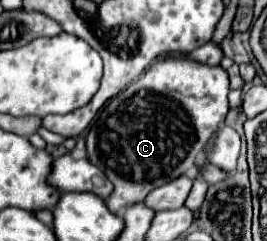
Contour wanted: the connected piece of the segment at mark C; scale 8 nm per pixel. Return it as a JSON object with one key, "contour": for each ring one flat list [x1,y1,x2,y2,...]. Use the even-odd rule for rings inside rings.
{"contour":[[167,56,163,60,155,60,145,74,107,102,95,126,91,124,85,142,87,160,101,168,113,184,113,192,105,200,113,214,121,214,127,206,143,202,153,188,189,174,195,168,195,158,203,152,229,112,227,92,229,76,221,66,193,64,183,56]]}

